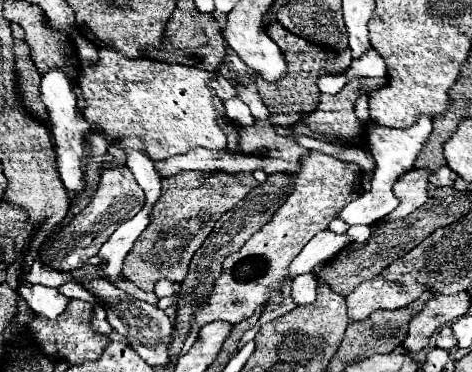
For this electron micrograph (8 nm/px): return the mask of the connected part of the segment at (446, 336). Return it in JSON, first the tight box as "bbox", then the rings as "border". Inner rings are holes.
{"bbox":[435,327,455,349],"border":[[[443,327],[441,331],[439,331],[439,335],[437,335],[437,343],[435,343],[437,347],[443,347],[443,349],[451,349],[451,347],[455,347],[455,335],[453,335],[453,331],[451,331],[451,327]]]}

